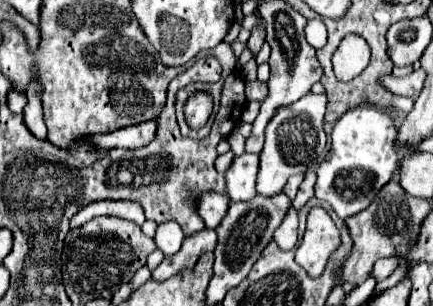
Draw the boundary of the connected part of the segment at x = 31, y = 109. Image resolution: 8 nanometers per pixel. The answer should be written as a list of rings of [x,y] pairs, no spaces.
[[[37,81],[29,83],[27,87],[27,97],[29,97],[29,103],[23,111],[23,119],[25,119],[25,125],[29,127],[29,131],[37,137],[37,139],[47,139],[47,127],[43,123],[43,115],[41,115],[41,85]]]

